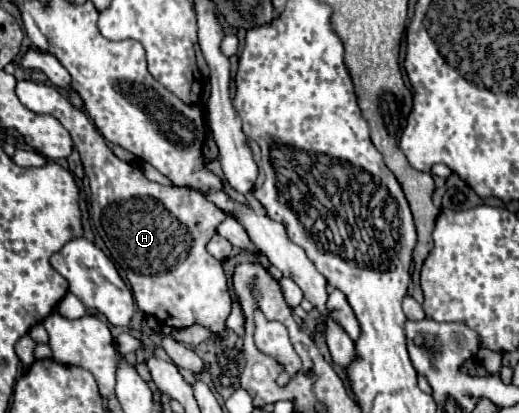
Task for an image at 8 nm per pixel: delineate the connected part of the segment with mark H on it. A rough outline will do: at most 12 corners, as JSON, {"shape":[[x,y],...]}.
{"shape":[[20,79],[72,135],[94,227],[138,309],[220,329],[232,297],[206,245],[226,213],[120,161],[58,89]]}

